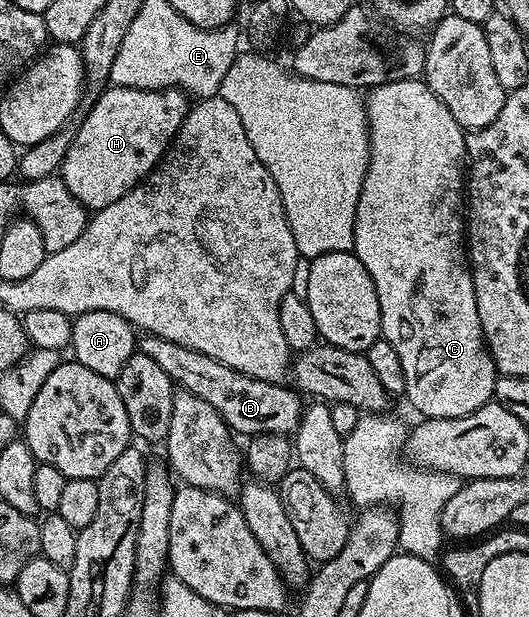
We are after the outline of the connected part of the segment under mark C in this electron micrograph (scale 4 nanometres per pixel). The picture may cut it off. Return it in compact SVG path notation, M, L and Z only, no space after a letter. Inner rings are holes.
M423 80L391 81L378 85L366 93L366 108L368 111L368 146L370 159L366 179L362 183L362 195L358 199L358 211L354 223L354 252L357 259L370 271L370 279L374 279L374 291L378 291L378 307L380 308L380 331L383 340L398 351L398 359L402 359L402 371L406 375L404 393L408 401L421 414L421 418L437 417L438 419L454 419L462 415L470 415L478 411L478 407L489 404L496 391L498 376L492 354L484 341L482 323L478 319L478 303L474 295L472 271L466 248L466 154L464 151L465 130L461 129L454 115L446 111L446 103L430 91Z

